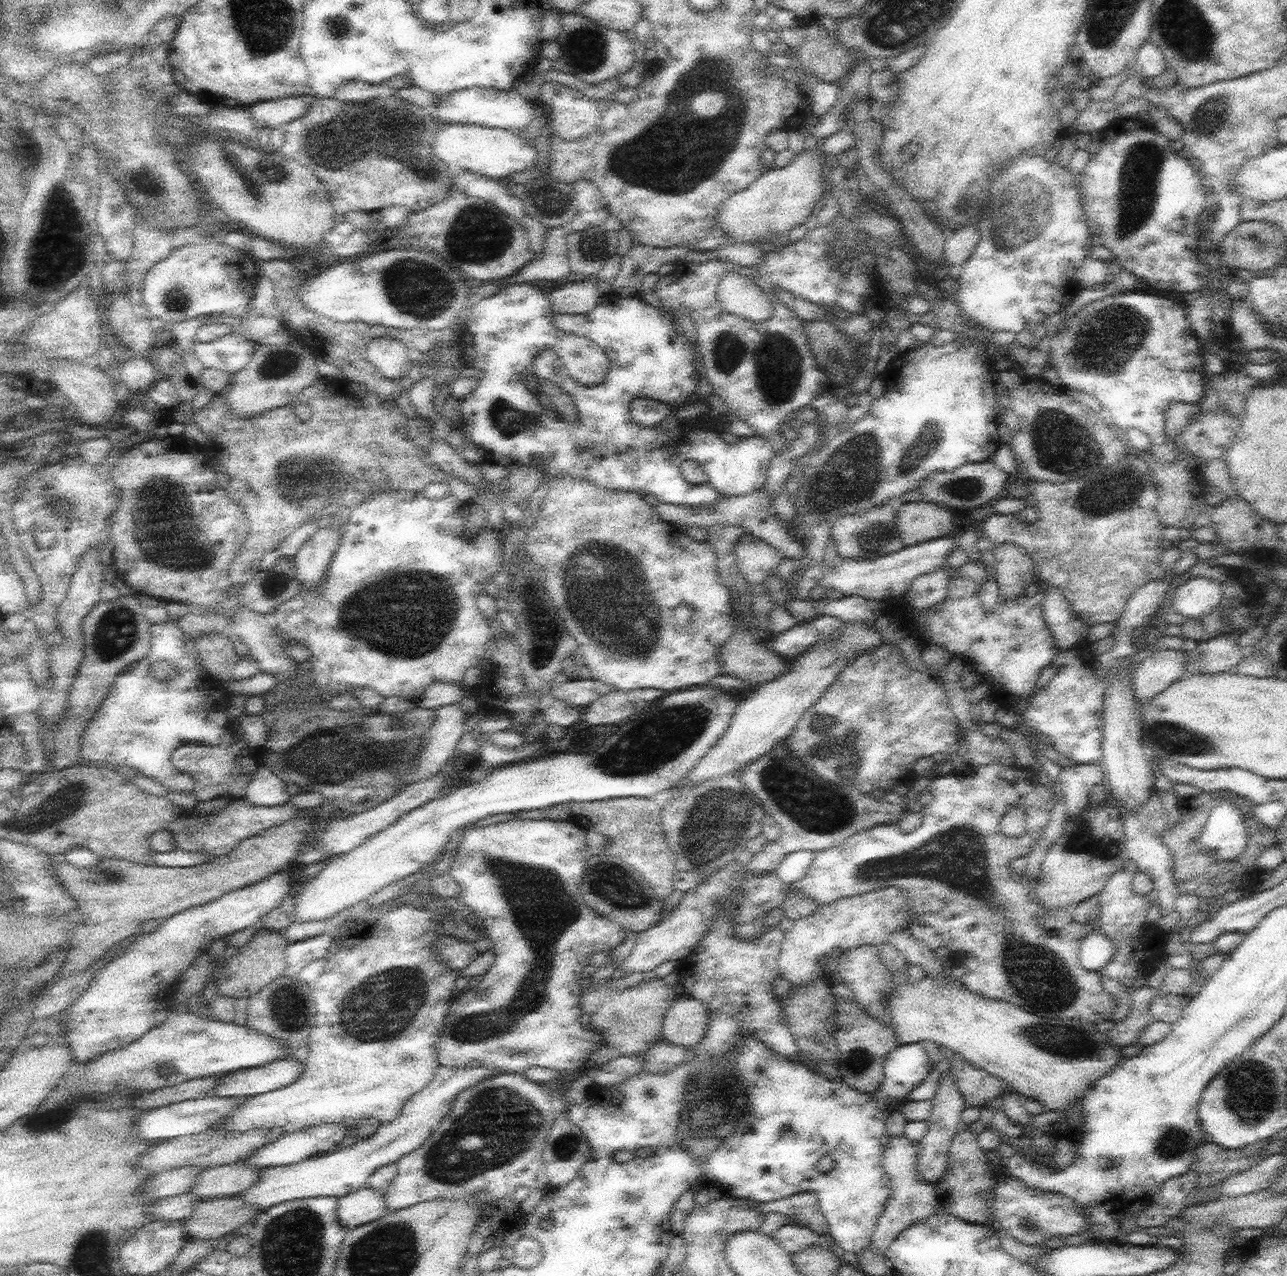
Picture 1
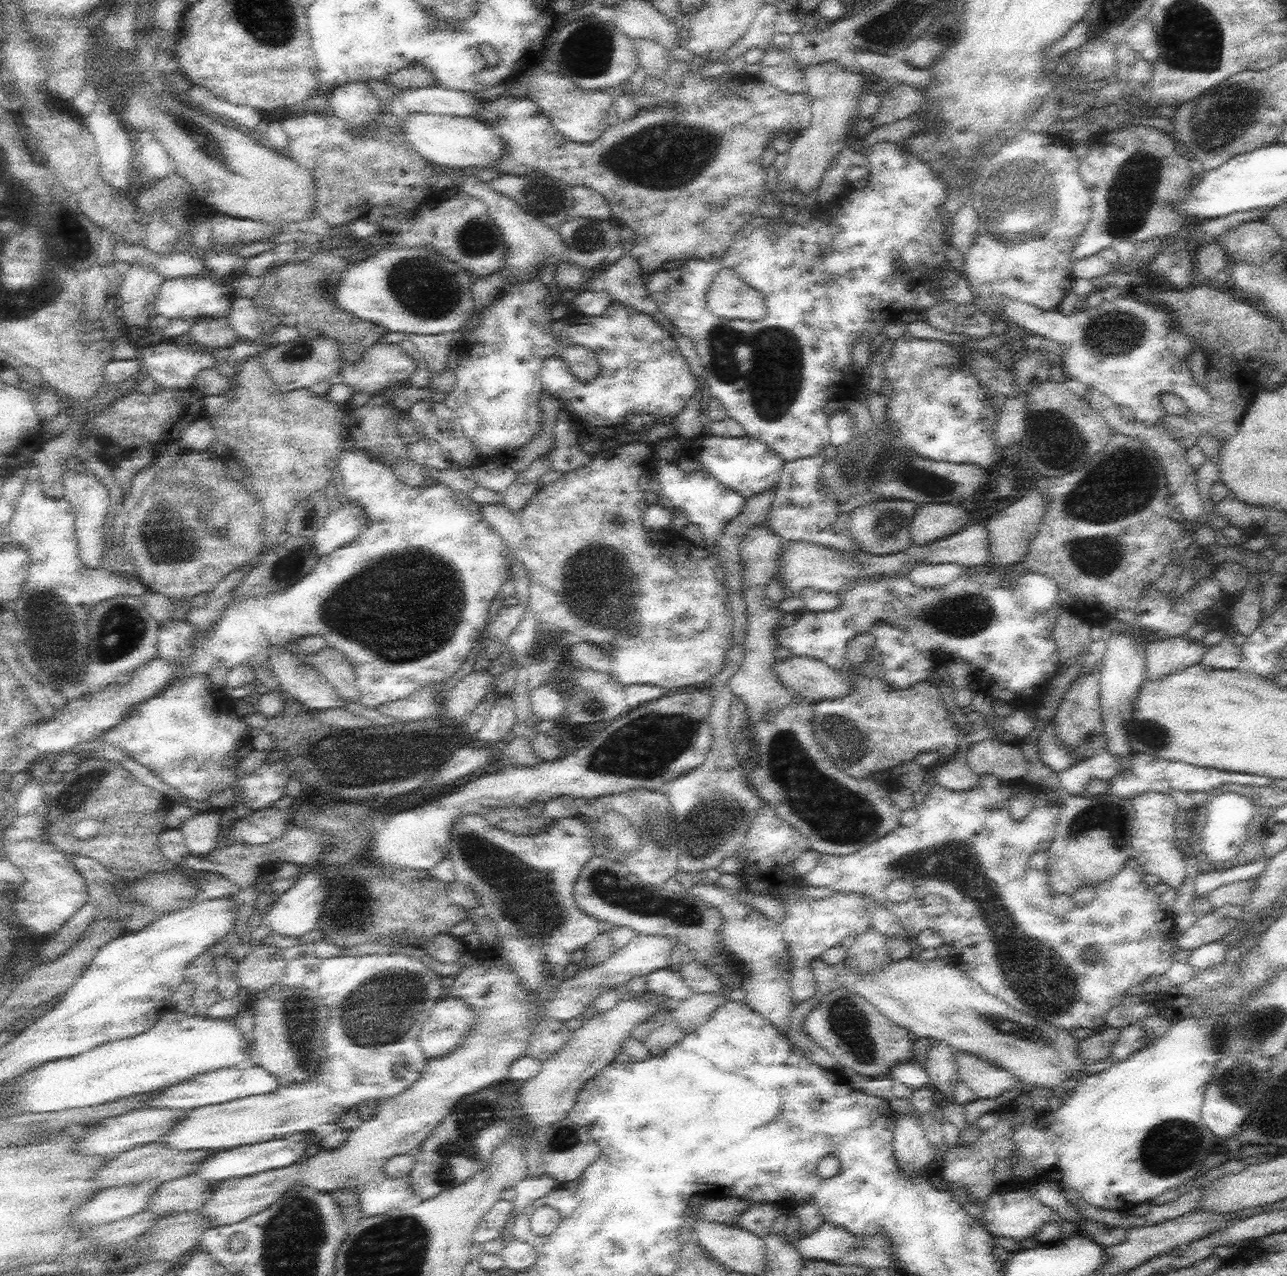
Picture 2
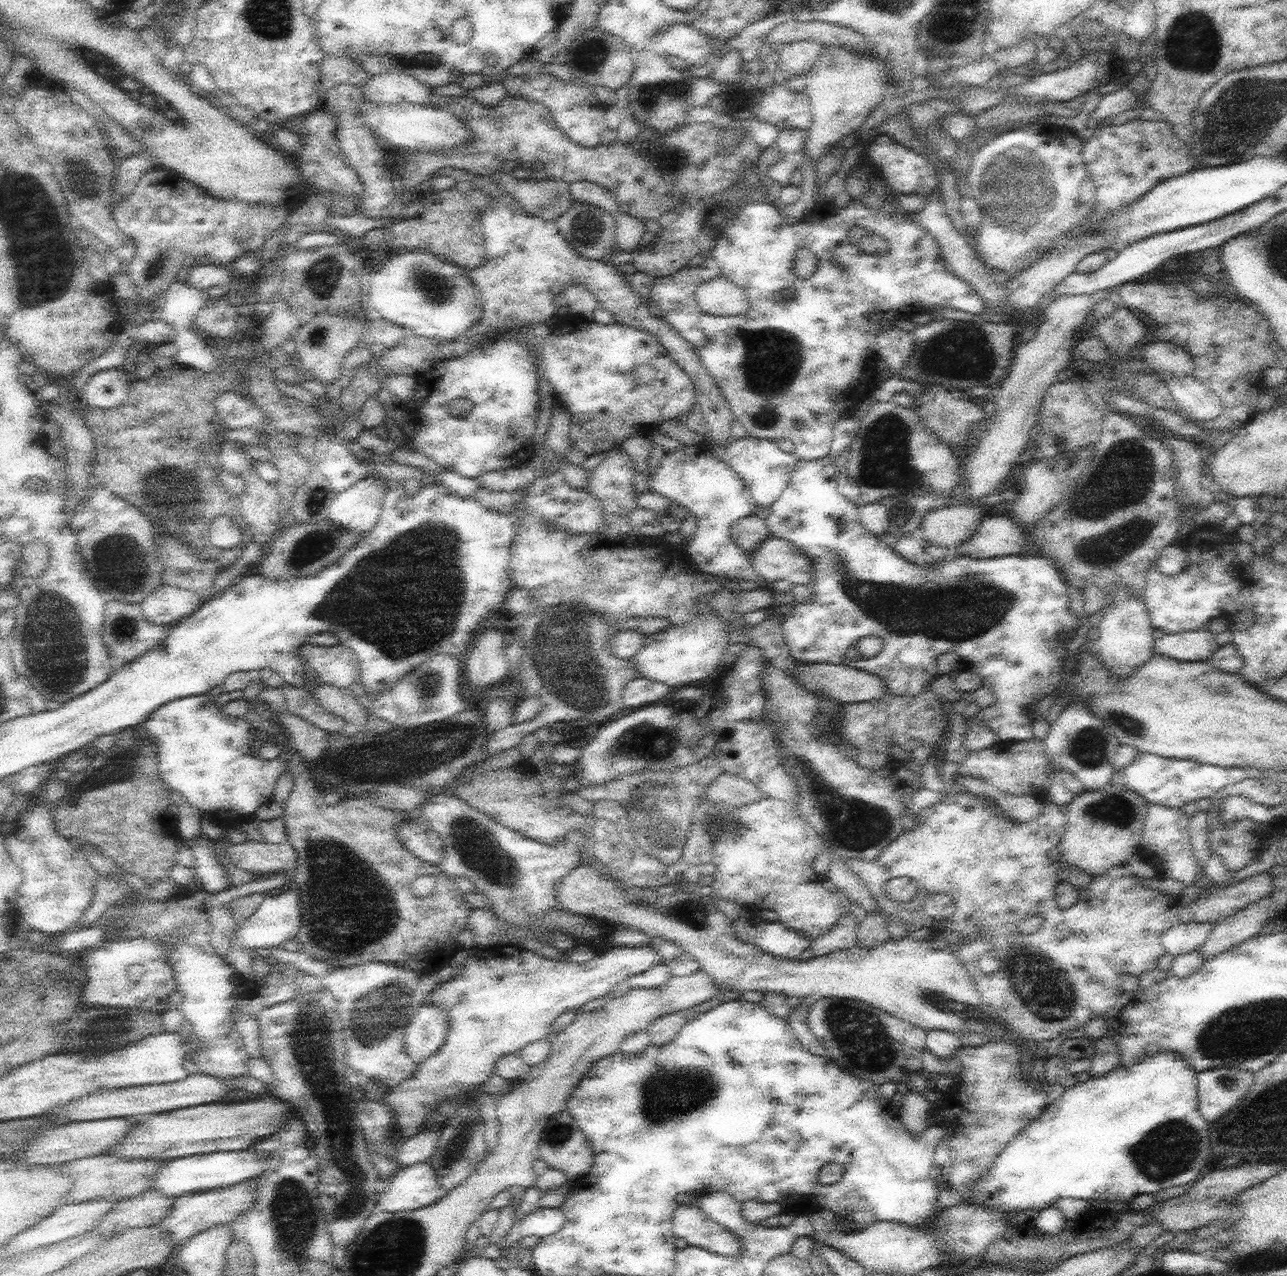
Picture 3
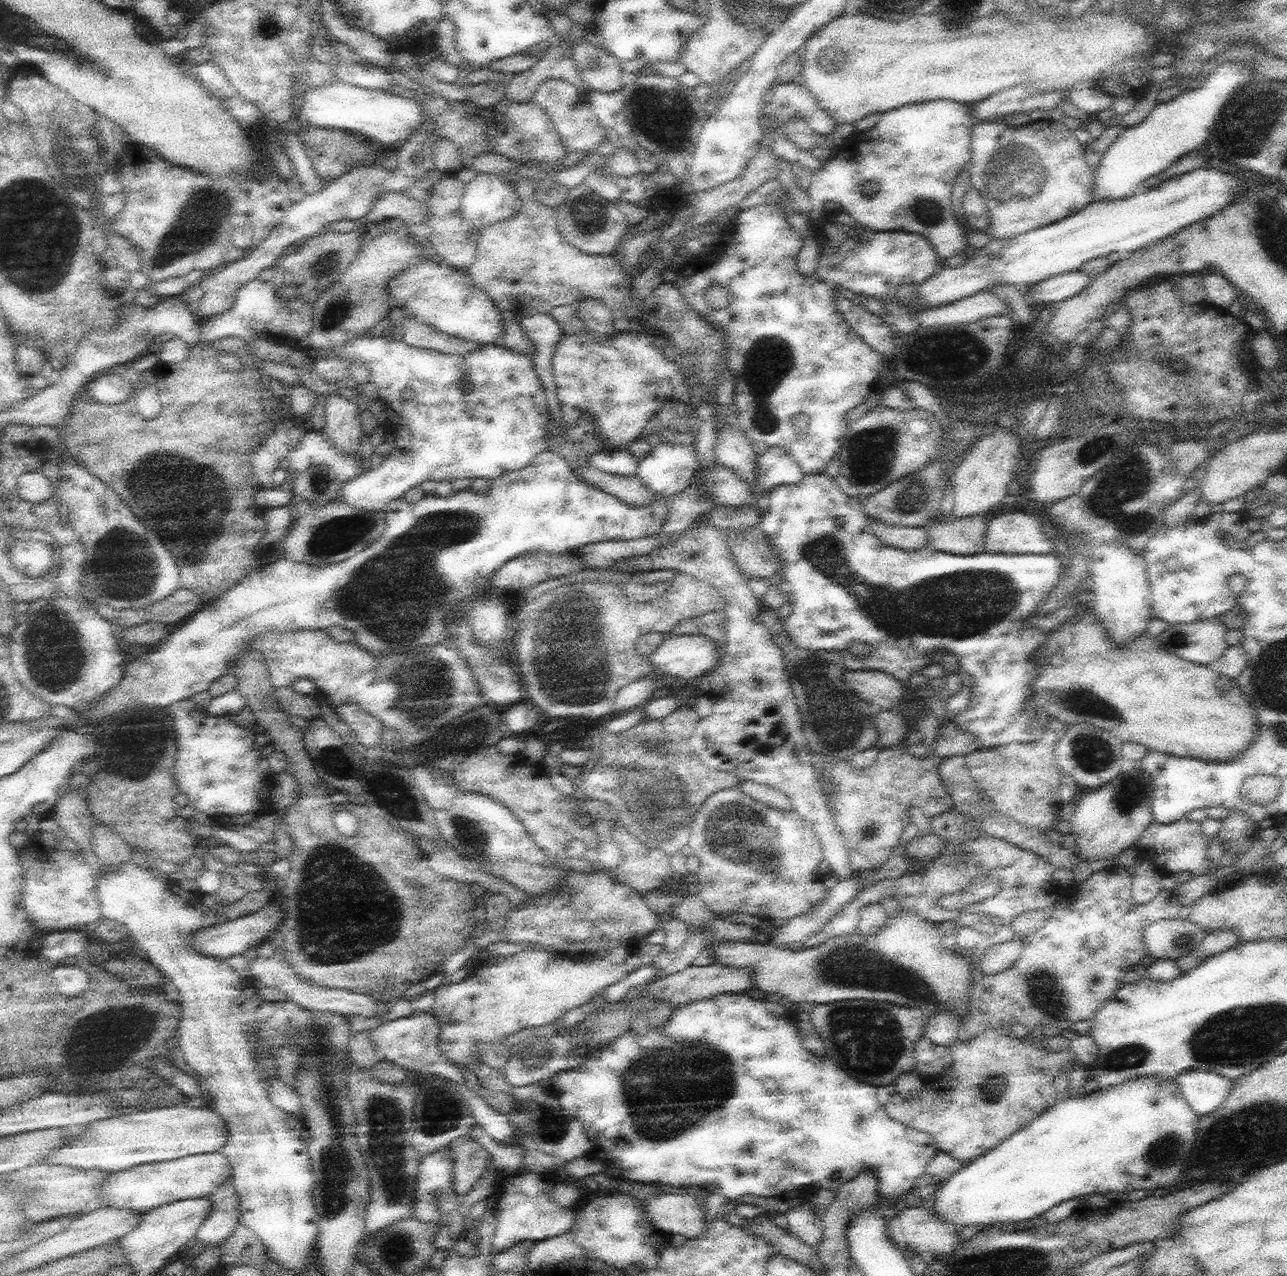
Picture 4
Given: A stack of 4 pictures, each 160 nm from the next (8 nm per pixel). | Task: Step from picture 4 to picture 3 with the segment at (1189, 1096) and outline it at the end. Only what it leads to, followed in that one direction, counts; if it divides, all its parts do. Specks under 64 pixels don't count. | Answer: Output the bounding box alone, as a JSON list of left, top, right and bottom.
[1196,1068,1254,1125]

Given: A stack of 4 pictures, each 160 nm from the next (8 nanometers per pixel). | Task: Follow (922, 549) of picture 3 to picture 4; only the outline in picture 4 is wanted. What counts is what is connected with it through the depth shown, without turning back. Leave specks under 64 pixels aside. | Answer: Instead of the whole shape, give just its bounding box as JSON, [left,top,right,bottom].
[868,518,929,550]

